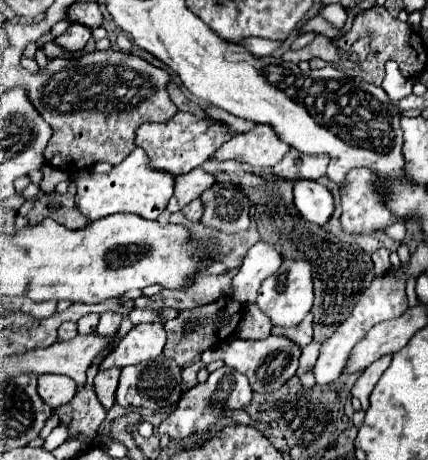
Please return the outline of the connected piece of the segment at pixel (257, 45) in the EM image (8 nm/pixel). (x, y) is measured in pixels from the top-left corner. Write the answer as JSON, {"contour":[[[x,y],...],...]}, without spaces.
{"contour":[[[246,38],[240,44],[254,56],[270,56],[282,46],[280,40],[266,40],[266,38]]]}

